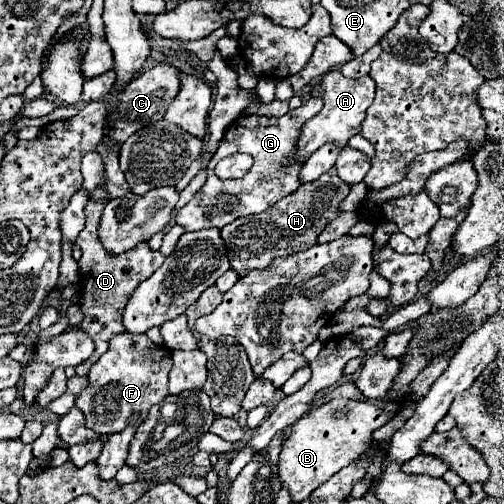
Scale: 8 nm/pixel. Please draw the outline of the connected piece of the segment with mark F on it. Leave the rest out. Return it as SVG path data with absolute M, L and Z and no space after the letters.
M117 334L111 338L109 350L93 364L89 372L89 386L79 394L75 406L83 412L85 416L85 426L95 430L97 434L111 434L111 432L121 432L123 426L131 424L131 416L139 416L139 424L147 418L149 410L153 404L163 402L169 396L167 390L167 376L171 370L171 352L165 346L153 344L147 334Z

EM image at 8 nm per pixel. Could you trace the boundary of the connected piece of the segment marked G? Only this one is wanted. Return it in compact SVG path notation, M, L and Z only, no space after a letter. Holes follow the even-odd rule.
M311 98L301 108L289 110L281 118L269 118L269 116L257 116L257 114L237 118L227 128L217 154L207 164L209 178L207 178L205 186L193 196L193 200L187 206L183 206L177 212L175 222L179 226L183 226L185 232L195 232L195 230L203 230L203 228L219 228L221 230L223 226L231 224L233 220L237 220L241 216L249 216L249 214L259 214L259 212L267 210L269 206L273 206L277 200L295 192L299 188L299 170L301 170L301 164L291 162L291 158L295 154L295 144L301 134L301 126L309 118L313 118L321 108L323 108L323 100ZM235 152L251 154L253 168L239 180L219 180L213 172L215 164L219 162L219 158L231 156Z

